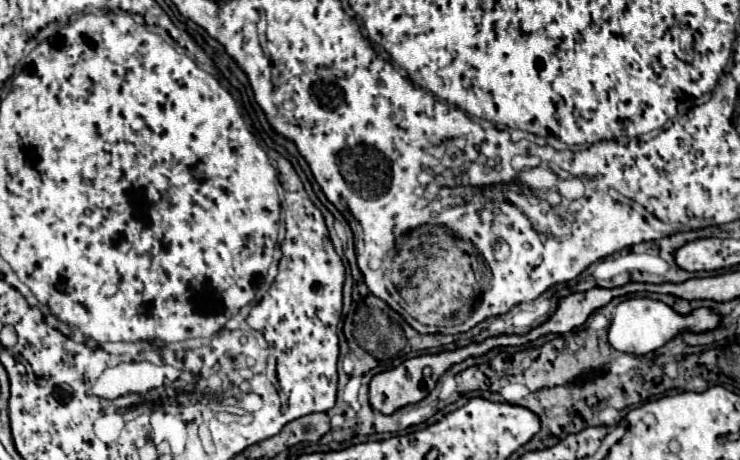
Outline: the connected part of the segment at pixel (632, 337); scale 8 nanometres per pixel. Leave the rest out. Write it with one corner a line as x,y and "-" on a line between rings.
630,298
630,300
624,300
616,306
612,322
610,322
608,340
610,340
612,348
640,356
640,354
648,354
648,352
664,346
666,342
670,342
672,338
676,338
684,330
694,332
694,334
702,334
702,332
716,330
720,324
722,324
722,316
706,306
694,308
688,314
680,314
674,308
670,308
668,304
652,300
652,298

